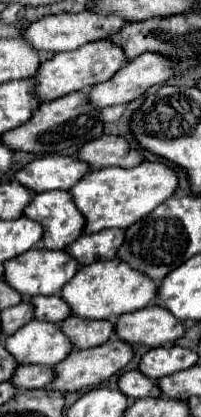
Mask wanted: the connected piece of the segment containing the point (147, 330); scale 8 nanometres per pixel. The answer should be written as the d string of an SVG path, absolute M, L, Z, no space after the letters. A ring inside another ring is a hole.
M151 304L143 310L123 314L117 320L115 332L121 340L129 344L145 344L145 346L161 346L163 342L175 342L185 334L183 322L177 322L169 314L169 310ZM131 336L131 338L125 338ZM135 336L155 336L155 338L135 338ZM161 336L161 338L159 338Z

